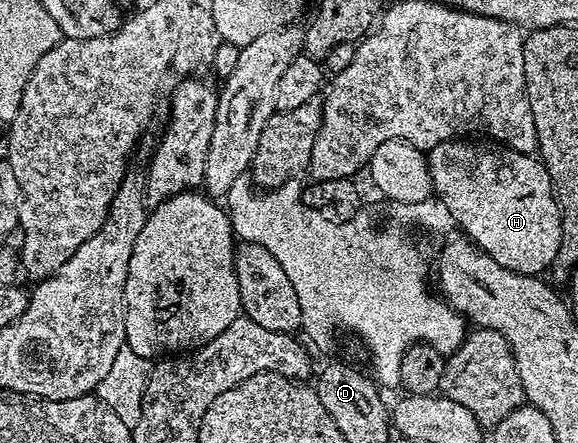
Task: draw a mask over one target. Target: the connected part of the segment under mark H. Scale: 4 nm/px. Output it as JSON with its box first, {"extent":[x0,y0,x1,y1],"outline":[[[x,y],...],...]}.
{"extent":[427,138,560,276],"outline":[[[459,138],[457,140],[445,140],[427,151],[427,161],[429,164],[429,177],[432,178],[433,195],[435,199],[442,201],[448,209],[450,220],[455,223],[463,232],[467,239],[473,241],[482,252],[488,254],[493,261],[505,269],[525,276],[541,275],[553,265],[556,251],[560,248],[560,212],[559,204],[555,200],[554,187],[551,185],[552,174],[550,170],[538,160],[539,157],[531,153],[522,153],[510,149],[500,149],[490,142],[478,142],[474,144],[472,140]]]}

